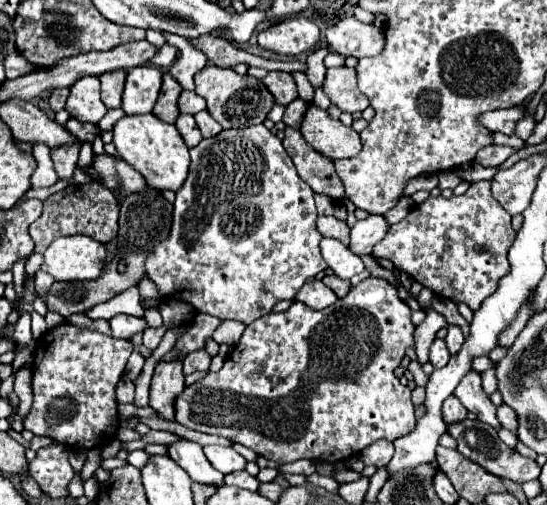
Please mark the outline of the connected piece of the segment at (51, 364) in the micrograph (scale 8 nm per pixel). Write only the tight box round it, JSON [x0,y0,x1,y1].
[23,322,133,450]

